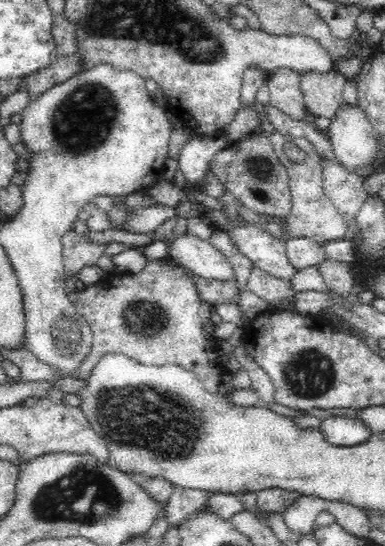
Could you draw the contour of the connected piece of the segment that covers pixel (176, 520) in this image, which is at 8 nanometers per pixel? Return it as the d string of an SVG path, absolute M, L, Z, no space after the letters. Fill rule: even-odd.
M173 488L173 494L169 498L169 504L167 504L167 522L169 526L175 526L175 524L183 524L183 520L193 514L193 512L199 512L203 510L209 500L211 500L213 494L209 492L203 492L203 490L183 490L183 488Z

